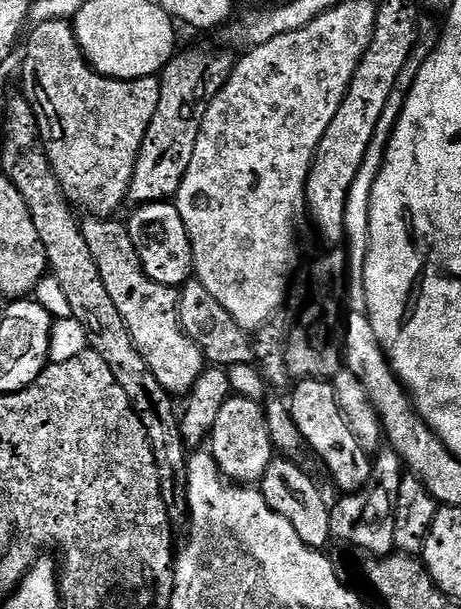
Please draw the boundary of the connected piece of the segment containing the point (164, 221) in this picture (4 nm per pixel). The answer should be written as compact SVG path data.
M173 201L148 202L137 207L138 210L128 219L132 248L140 260L142 270L156 284L181 288L195 277L192 244L188 240L188 228L180 220L180 212Z

